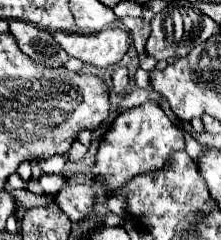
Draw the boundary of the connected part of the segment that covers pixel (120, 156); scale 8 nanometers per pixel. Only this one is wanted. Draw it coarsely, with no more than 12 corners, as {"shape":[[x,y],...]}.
{"shape":[[156,101],[114,119],[88,159],[67,160],[68,183],[112,189],[162,167],[184,137]]}

